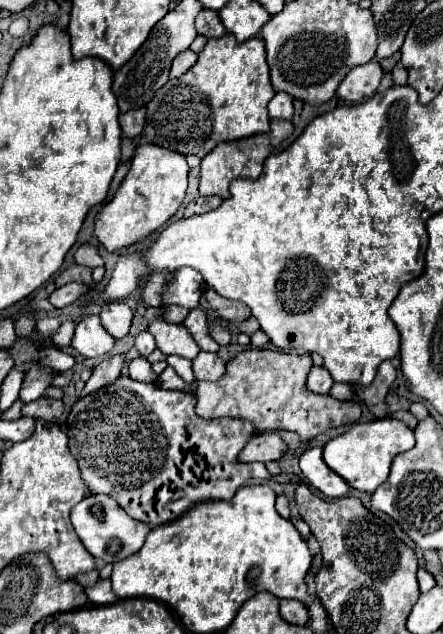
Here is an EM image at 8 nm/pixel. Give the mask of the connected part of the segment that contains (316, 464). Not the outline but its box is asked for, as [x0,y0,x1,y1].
[300,448,350,498]

